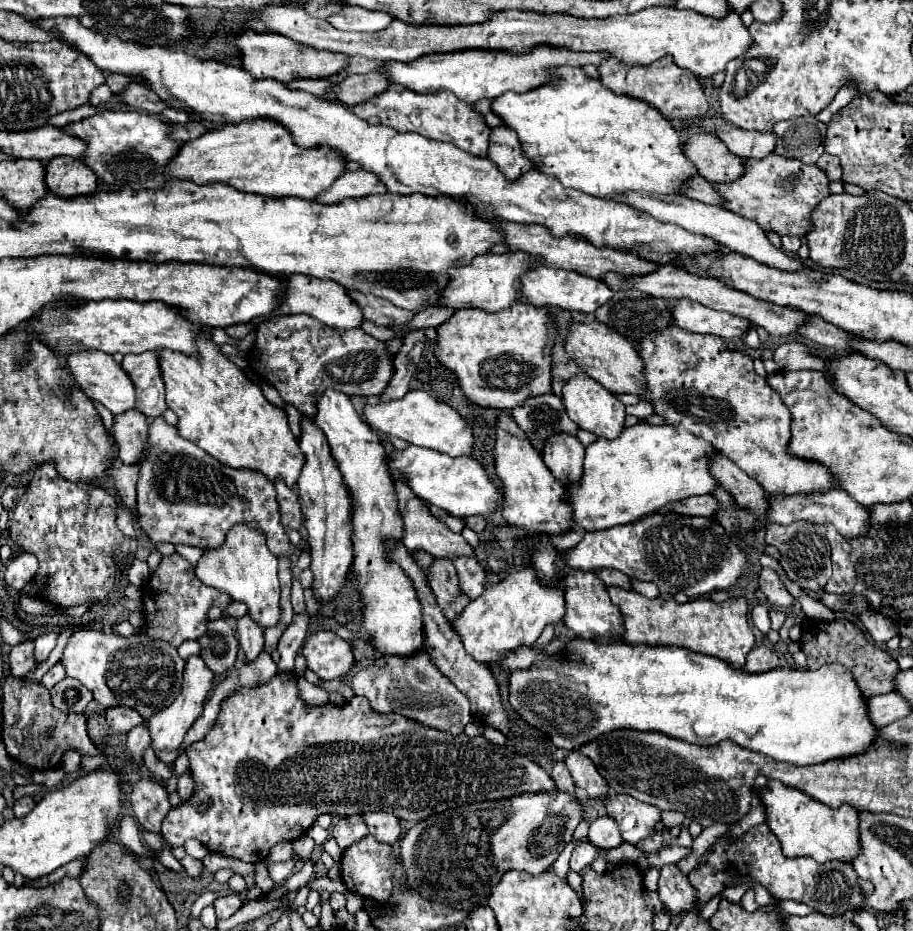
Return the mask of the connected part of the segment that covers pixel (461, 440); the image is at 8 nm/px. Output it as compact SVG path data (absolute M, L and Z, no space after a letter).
M410 390L400 400L380 402L374 406L366 404L364 416L366 416L368 426L372 426L374 430L380 430L388 436L398 436L420 448L444 452L448 456L468 456L470 448L474 444L472 432L466 426L466 422L462 420L462 416L454 408L450 408L446 402L438 402L424 390Z

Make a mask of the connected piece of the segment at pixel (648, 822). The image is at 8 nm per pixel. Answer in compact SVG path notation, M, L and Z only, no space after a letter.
M612 794L606 798L606 810L616 820L624 842L636 844L650 836L654 824L660 820L660 810L642 804L626 794Z

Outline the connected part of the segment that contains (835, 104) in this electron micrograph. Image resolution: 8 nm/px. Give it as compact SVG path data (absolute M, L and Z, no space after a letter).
M845 85L840 88L830 105L826 106L826 108L820 112L818 120L822 120L824 124L828 124L830 118L832 118L838 110L847 106L854 99L857 93L858 91L853 86Z

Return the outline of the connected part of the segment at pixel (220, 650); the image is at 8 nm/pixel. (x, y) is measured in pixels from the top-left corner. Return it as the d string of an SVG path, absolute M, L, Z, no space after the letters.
M210 620L206 636L202 636L198 642L202 646L200 656L214 674L224 674L236 664L238 640L228 620Z

